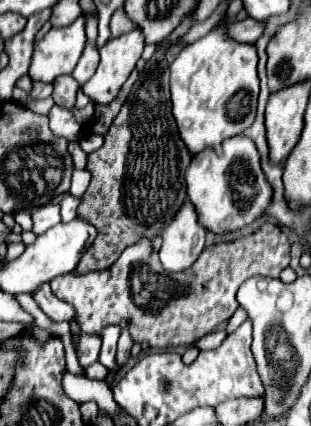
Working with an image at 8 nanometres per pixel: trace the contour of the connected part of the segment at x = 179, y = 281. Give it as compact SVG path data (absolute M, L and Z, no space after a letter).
M264 223L260 229L256 229L246 237L240 237L236 241L222 241L206 247L198 257L198 261L194 263L194 267L208 267L208 271L204 269L202 273L194 273L192 269L182 273L166 273L166 269L162 269L162 263L158 261L158 253L152 249L150 239L142 237L134 245L126 247L122 255L112 263L112 267L102 271L90 271L84 275L78 275L72 271L62 277L56 277L50 285L58 299L74 305L78 313L80 329L84 333L98 335L104 327L110 327L110 325L128 327L136 343L146 341L154 349L168 349L168 347L188 347L196 337L206 335L218 329L222 323L226 323L232 317L232 313L238 309L236 291L246 279L254 275L278 277L280 271L288 265L290 265L288 237L282 233L278 225Z

